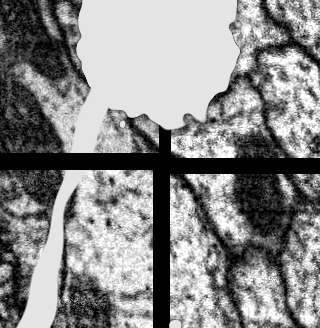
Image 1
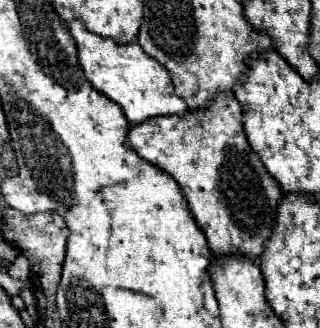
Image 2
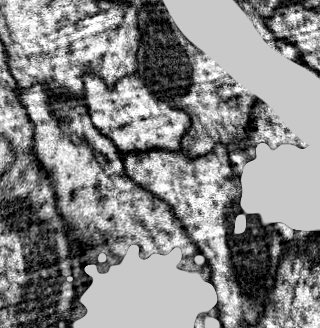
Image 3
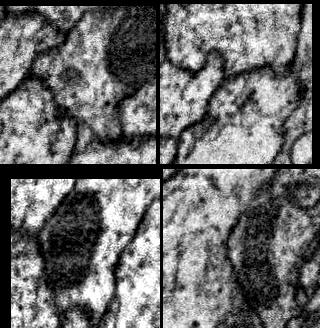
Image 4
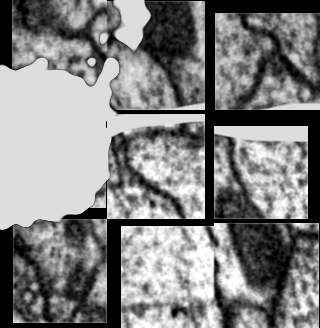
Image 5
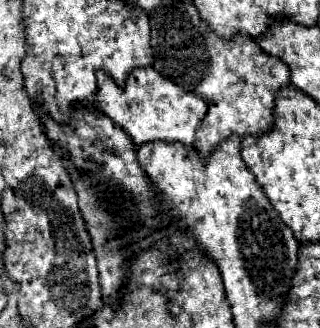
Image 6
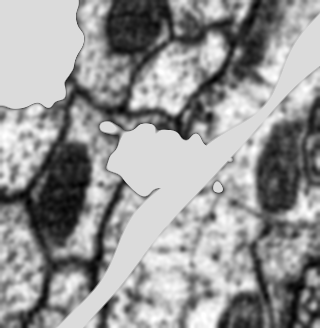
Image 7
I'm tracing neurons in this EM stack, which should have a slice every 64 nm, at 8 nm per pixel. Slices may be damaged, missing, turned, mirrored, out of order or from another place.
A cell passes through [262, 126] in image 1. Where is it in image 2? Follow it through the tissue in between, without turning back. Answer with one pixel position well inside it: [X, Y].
[233, 198]

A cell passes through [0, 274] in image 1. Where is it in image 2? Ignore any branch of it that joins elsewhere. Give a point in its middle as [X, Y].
[21, 271]

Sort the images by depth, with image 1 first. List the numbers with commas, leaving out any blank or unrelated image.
1, 2, 7, 5, 4, 3, 6

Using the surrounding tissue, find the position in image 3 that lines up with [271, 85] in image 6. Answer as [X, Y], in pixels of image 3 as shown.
[252, 105]

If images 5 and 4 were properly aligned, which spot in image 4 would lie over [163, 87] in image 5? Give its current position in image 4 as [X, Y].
[141, 102]

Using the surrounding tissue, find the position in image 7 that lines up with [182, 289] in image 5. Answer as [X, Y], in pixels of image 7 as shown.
[161, 279]

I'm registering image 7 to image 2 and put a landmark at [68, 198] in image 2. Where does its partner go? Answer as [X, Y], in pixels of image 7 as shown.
[264, 211]

